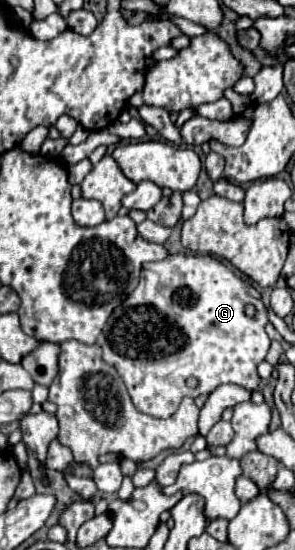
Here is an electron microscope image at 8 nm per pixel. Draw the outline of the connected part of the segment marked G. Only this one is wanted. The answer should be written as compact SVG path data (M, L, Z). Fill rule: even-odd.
M169 253L163 261L145 263L141 267L141 281L137 289L111 313L97 337L97 345L103 351L103 361L115 367L121 375L133 405L141 413L167 419L177 411L183 397L195 399L199 395L209 395L221 383L233 383L255 391L261 381L257 365L265 359L271 345L271 339L265 333L267 321L267 307L247 293L245 281L221 259L211 255ZM247 305L255 307L255 317L245 313ZM189 377L199 381L195 389L187 387Z

